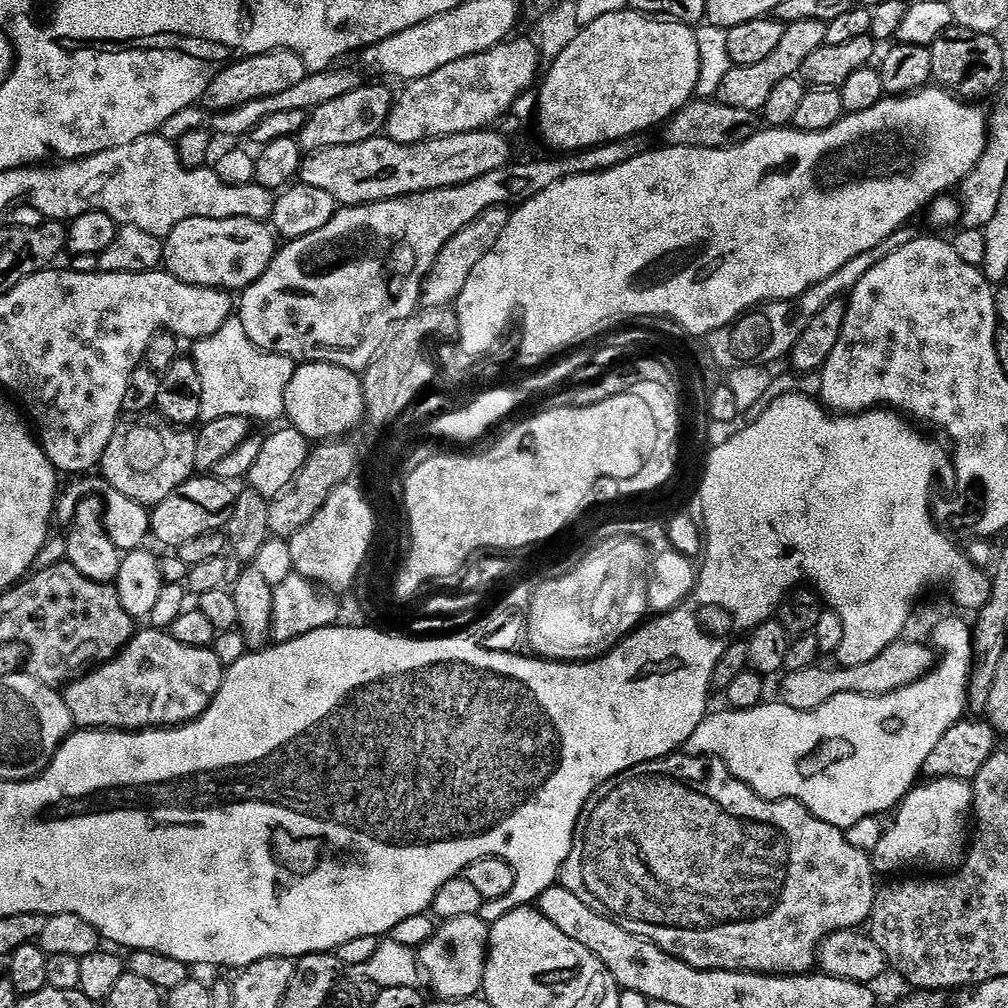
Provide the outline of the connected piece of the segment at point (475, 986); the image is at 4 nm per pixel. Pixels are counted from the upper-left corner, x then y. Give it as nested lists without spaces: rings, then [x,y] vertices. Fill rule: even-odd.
[[[479,915],[463,916],[453,920],[445,920],[439,925],[440,929],[418,948],[419,965],[426,984],[440,995],[441,1001],[445,1000],[470,1000],[481,991],[484,982],[484,963],[488,961],[488,933],[490,931],[489,921],[480,920]]]

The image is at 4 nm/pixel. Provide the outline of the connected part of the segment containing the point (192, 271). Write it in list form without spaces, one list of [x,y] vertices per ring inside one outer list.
[[[186,218],[163,237],[163,267],[174,278],[199,288],[243,290],[264,273],[278,251],[273,233],[264,228],[263,223],[242,218]]]

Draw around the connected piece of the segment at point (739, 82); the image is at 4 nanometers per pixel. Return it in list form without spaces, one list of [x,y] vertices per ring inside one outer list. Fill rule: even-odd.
[[[798,21],[795,24],[787,25],[784,29],[784,37],[778,43],[777,49],[768,58],[756,65],[748,67],[733,66],[730,68],[716,92],[719,103],[731,108],[741,108],[747,112],[759,113],[776,84],[799,73],[800,67],[804,64],[806,58],[814,50],[824,47],[826,44],[826,30],[827,23],[822,21]]]

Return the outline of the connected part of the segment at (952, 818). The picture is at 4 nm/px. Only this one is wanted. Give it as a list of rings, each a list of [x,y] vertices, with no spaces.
[[[949,776],[928,778],[923,782],[917,783],[908,795],[900,801],[895,809],[894,815],[896,817],[893,818],[892,825],[881,834],[876,849],[871,849],[870,859],[873,869],[877,873],[900,872],[896,874],[904,874],[907,873],[904,872],[907,868],[944,870],[947,864],[953,863],[952,865],[955,865],[965,855],[966,841],[970,836],[970,813],[973,811],[971,783],[966,780],[955,780]]]

